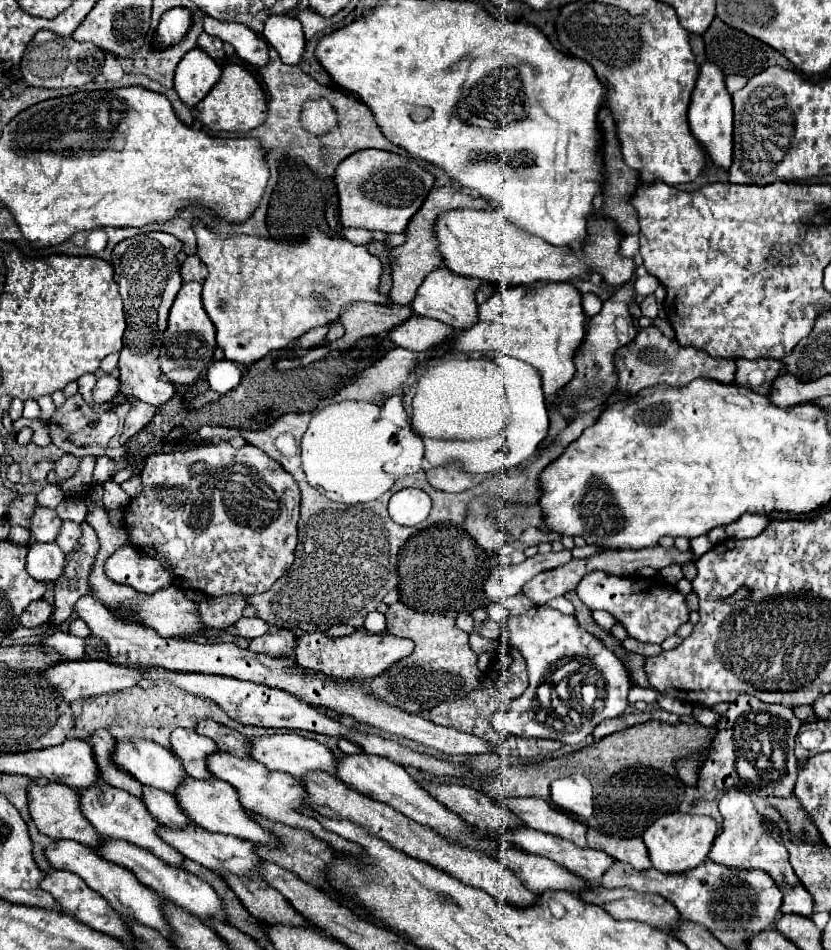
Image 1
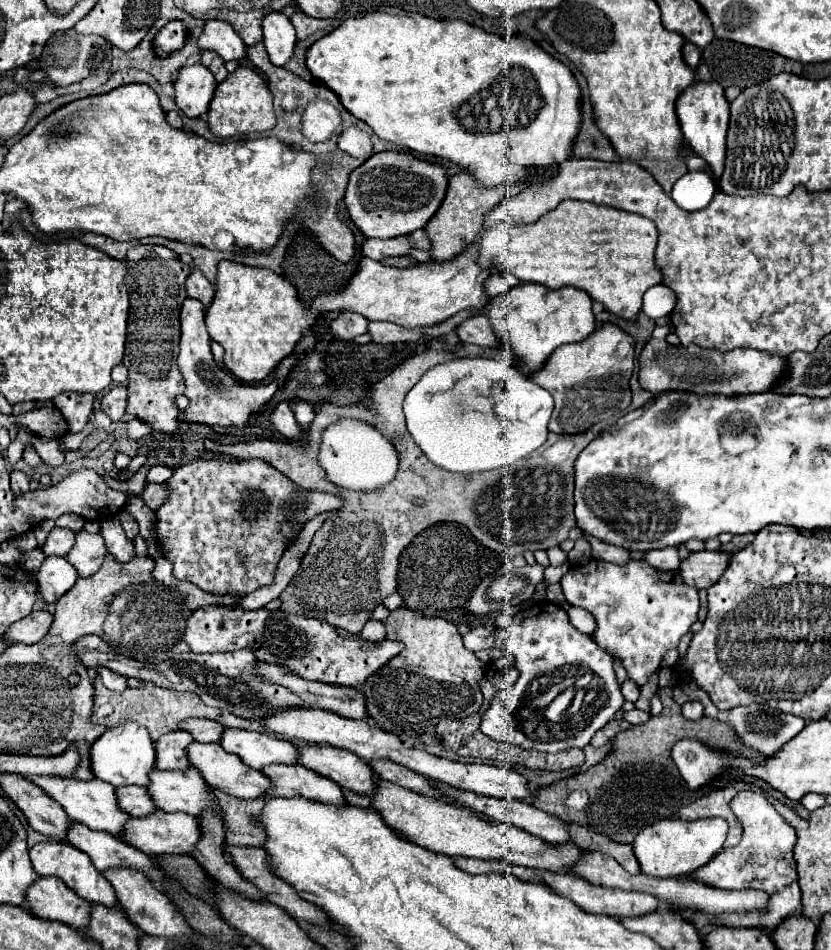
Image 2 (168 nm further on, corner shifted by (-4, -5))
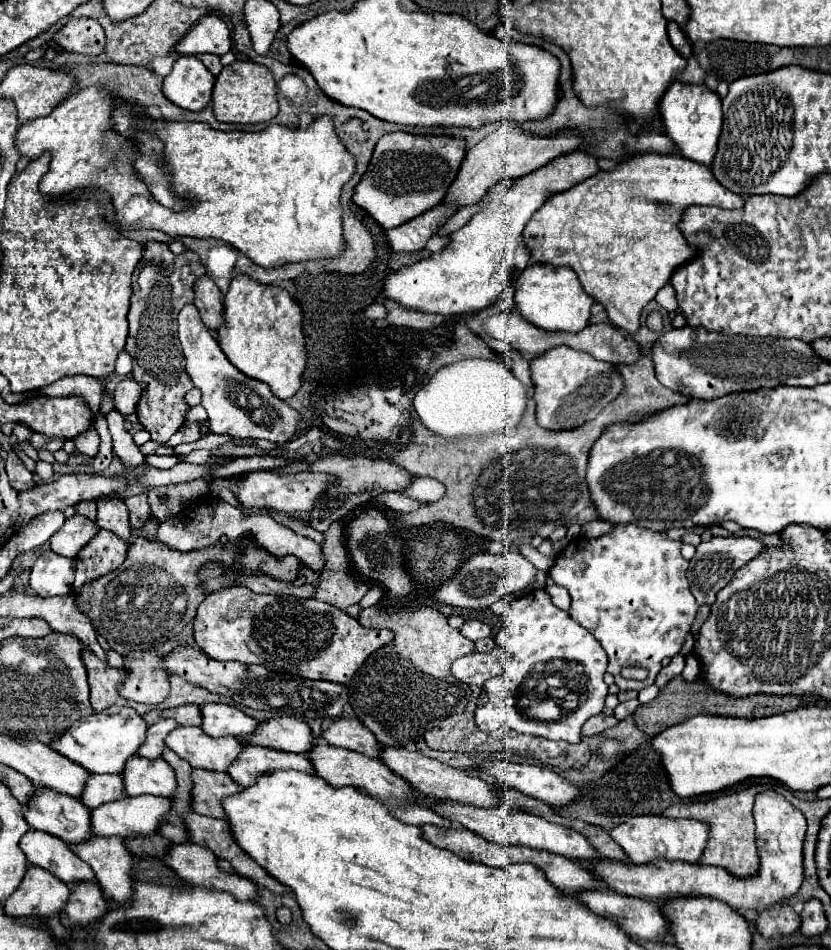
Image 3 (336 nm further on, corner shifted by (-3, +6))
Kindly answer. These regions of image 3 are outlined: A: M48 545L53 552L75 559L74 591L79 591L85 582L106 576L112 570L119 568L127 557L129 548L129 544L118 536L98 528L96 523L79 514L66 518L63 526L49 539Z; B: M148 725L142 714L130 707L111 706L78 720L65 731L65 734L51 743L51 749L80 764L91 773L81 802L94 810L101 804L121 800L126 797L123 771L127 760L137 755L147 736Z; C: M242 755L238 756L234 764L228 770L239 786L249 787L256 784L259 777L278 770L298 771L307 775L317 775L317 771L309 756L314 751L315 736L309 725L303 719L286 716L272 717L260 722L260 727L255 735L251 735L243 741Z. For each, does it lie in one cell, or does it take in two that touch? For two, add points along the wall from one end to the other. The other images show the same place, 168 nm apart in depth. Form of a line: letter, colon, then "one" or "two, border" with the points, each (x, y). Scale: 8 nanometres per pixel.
A: two, border (99, 528), (78, 550), (74, 556), (75, 558)
B: two, border (91, 774), (106, 773), (121, 774)
C: two, border (244, 743), (250, 742), (265, 747), (273, 747), (307, 757)

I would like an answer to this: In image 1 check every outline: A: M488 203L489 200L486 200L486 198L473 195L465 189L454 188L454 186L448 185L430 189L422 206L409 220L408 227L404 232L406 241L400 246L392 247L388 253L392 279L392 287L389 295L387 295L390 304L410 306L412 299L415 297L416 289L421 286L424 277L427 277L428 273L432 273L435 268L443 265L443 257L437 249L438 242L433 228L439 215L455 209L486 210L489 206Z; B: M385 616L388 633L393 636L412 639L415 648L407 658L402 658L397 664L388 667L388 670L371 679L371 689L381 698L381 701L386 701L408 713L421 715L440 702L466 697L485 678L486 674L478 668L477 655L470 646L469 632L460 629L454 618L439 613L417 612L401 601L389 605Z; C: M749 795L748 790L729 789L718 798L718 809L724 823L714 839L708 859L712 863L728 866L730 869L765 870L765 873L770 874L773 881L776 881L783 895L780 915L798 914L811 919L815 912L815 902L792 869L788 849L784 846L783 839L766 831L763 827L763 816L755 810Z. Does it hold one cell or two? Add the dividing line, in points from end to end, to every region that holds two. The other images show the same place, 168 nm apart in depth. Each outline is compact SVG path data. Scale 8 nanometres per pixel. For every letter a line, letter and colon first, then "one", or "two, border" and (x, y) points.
A: one
B: one
C: one

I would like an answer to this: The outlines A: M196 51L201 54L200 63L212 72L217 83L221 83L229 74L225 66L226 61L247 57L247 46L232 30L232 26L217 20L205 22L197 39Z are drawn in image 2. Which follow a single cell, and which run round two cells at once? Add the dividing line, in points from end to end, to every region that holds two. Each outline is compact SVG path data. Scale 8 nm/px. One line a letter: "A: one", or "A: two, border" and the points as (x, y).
A: two, border (201, 54), (204, 50), (212, 50), (224, 62)

